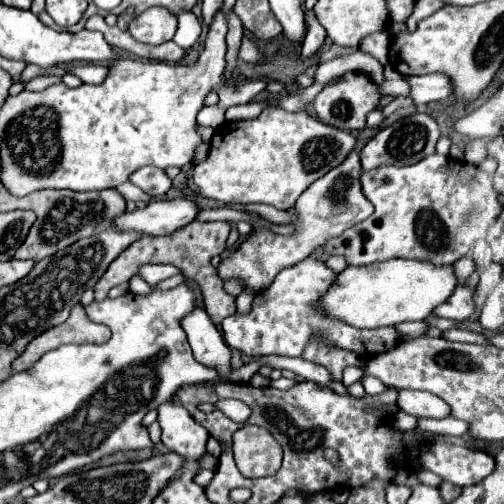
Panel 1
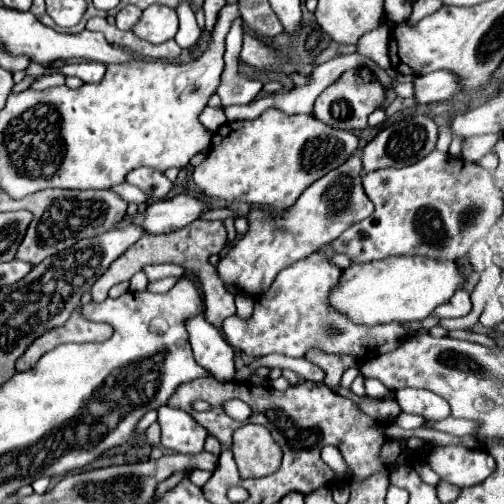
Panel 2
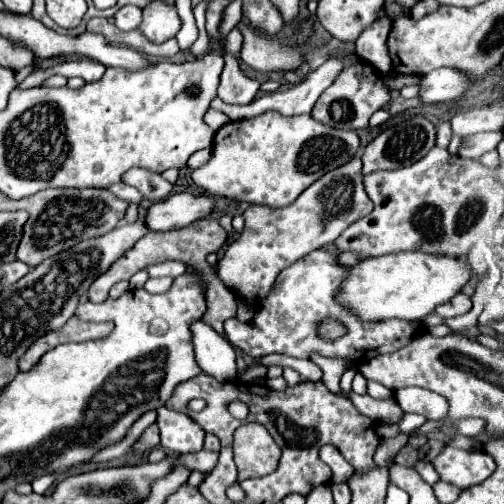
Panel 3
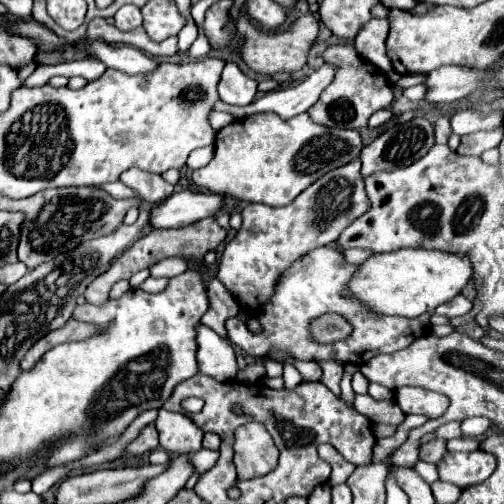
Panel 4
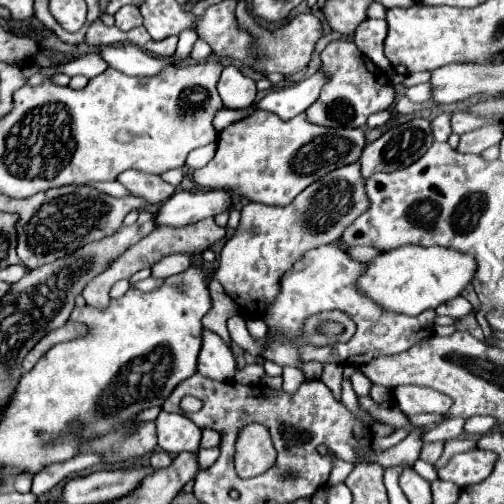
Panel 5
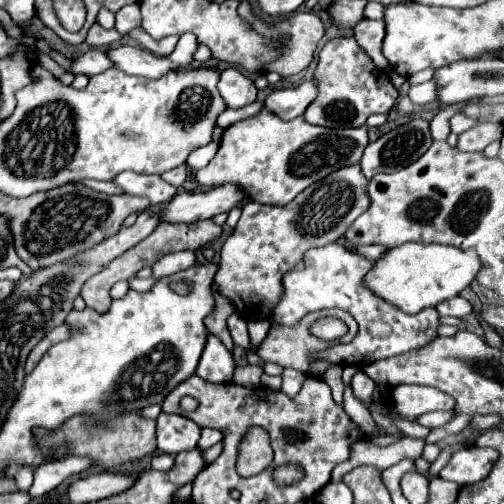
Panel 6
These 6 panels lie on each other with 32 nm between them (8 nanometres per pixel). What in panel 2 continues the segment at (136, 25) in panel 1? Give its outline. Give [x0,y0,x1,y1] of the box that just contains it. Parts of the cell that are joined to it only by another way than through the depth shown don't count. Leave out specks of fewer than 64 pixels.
[132,4,178,44]

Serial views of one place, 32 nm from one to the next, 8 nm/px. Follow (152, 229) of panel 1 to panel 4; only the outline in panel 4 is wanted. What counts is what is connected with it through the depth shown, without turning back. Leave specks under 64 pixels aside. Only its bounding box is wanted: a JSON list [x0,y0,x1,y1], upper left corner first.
[152,192,224,228]

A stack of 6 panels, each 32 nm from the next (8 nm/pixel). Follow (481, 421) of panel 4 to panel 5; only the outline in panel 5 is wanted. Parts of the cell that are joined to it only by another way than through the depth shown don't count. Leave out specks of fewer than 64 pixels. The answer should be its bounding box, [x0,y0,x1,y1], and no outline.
[464,416,498,434]

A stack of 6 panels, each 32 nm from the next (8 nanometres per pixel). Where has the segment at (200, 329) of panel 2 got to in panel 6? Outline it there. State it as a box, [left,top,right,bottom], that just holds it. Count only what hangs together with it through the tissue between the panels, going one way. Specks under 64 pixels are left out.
[196,336,234,384]

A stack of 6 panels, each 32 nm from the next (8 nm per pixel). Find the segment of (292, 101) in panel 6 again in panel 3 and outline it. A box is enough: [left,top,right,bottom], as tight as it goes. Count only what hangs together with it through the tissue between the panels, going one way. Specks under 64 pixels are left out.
[210,60,348,120]

